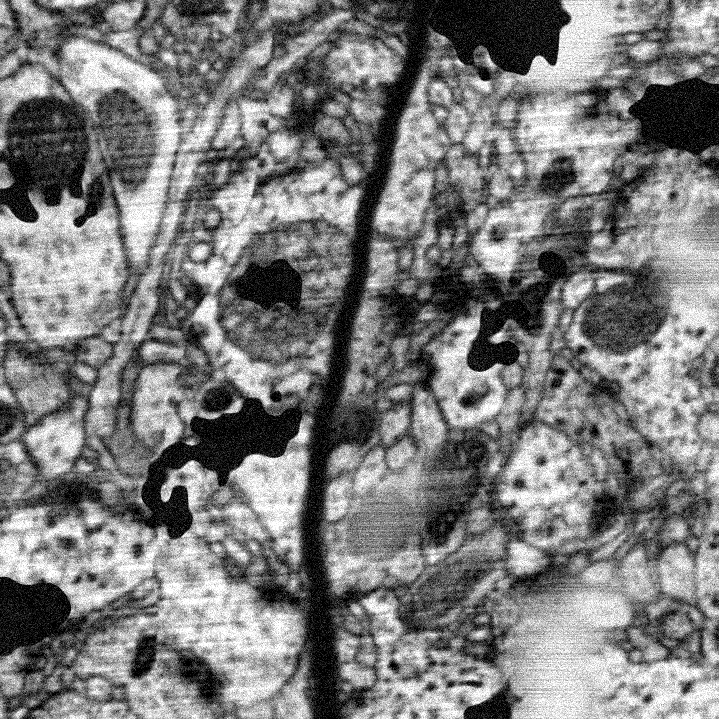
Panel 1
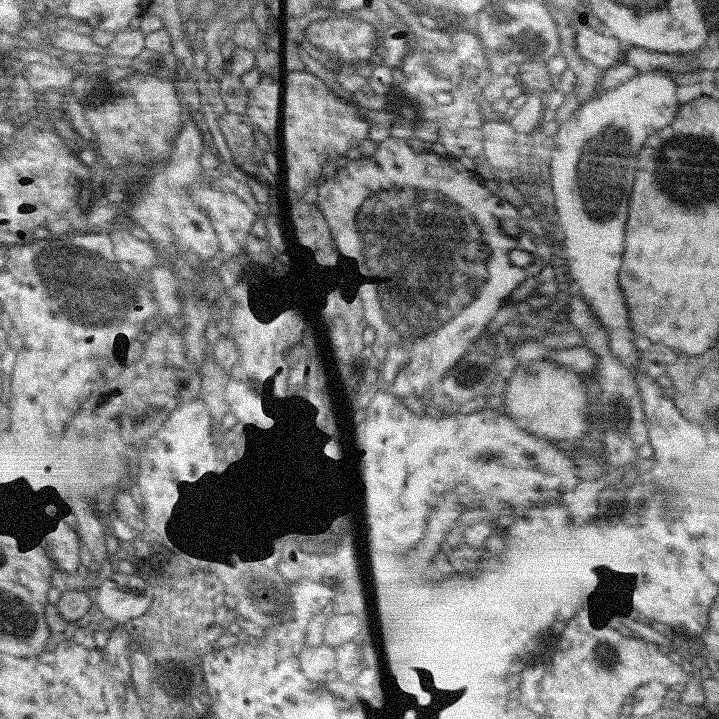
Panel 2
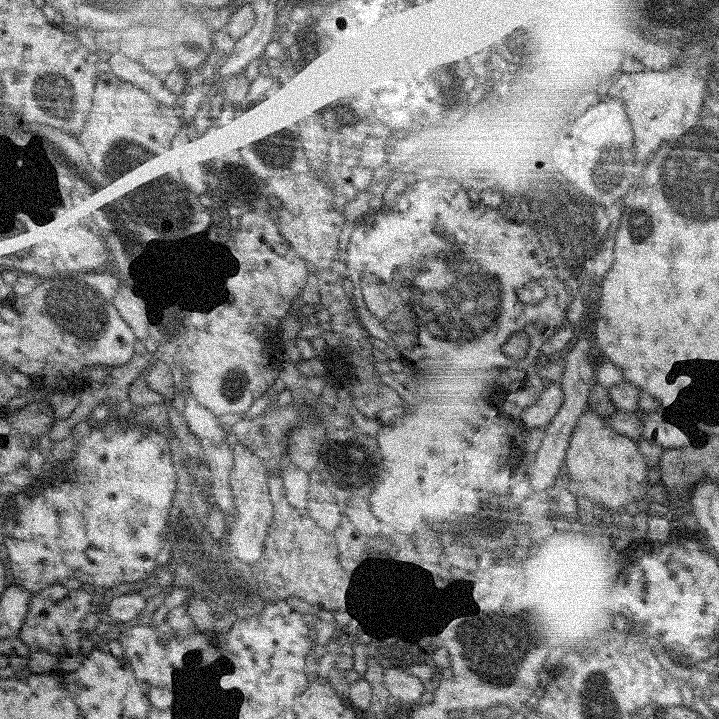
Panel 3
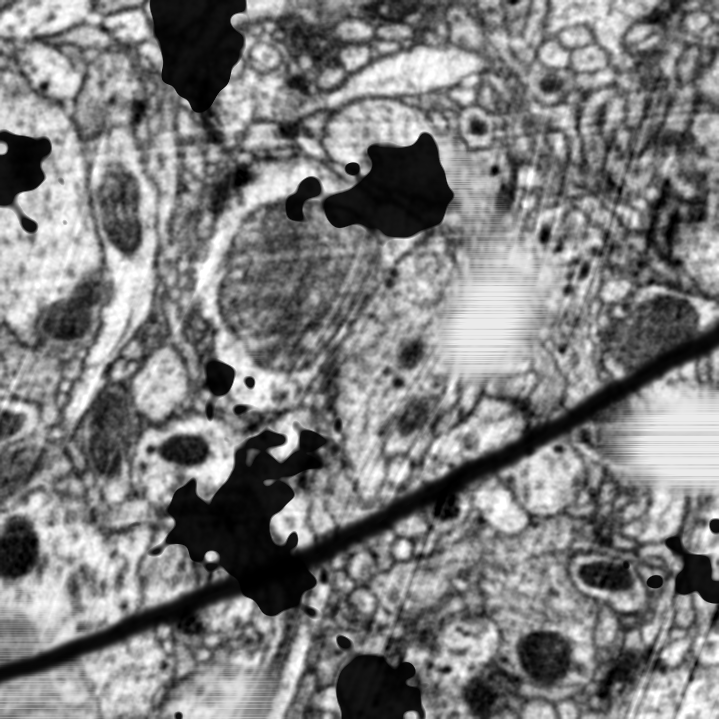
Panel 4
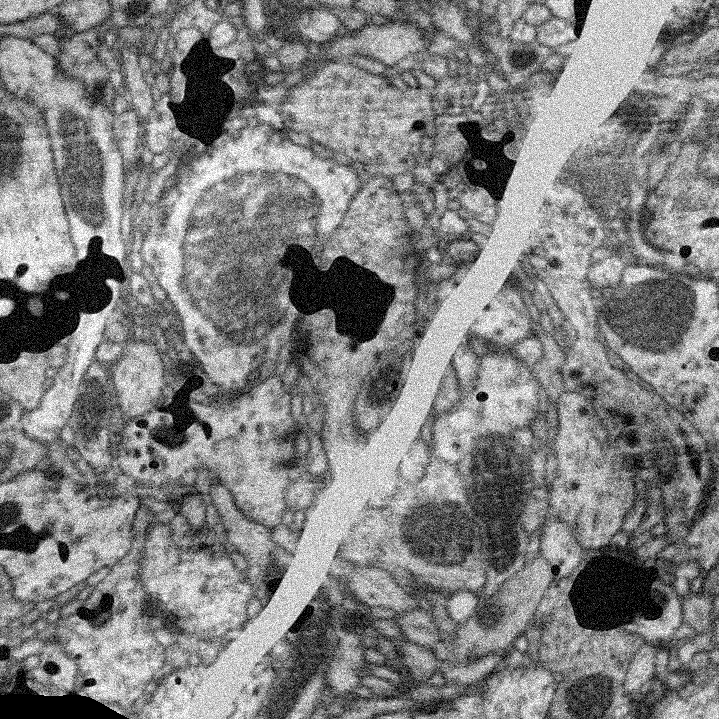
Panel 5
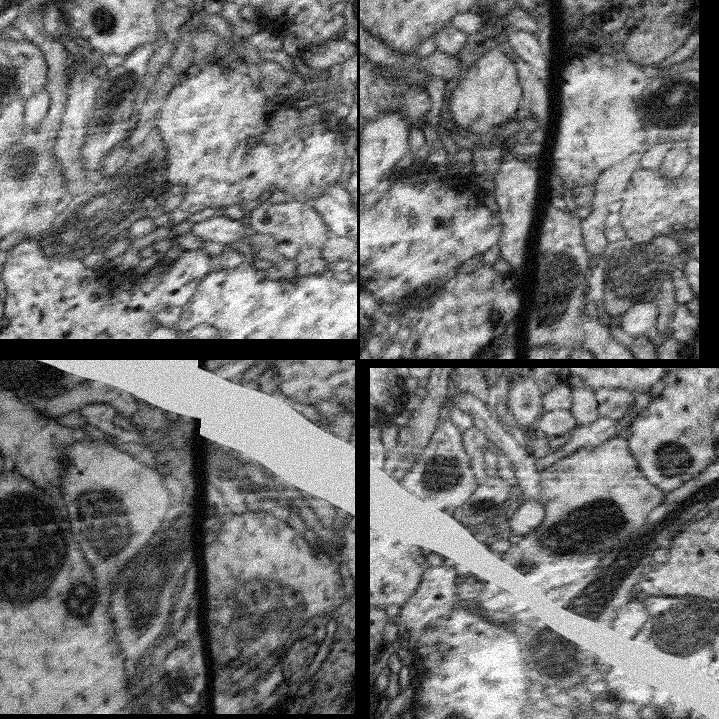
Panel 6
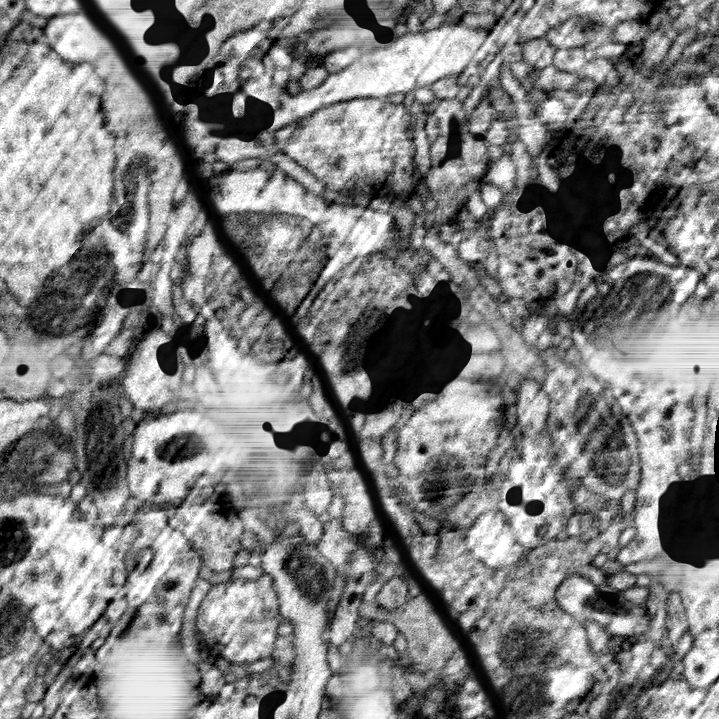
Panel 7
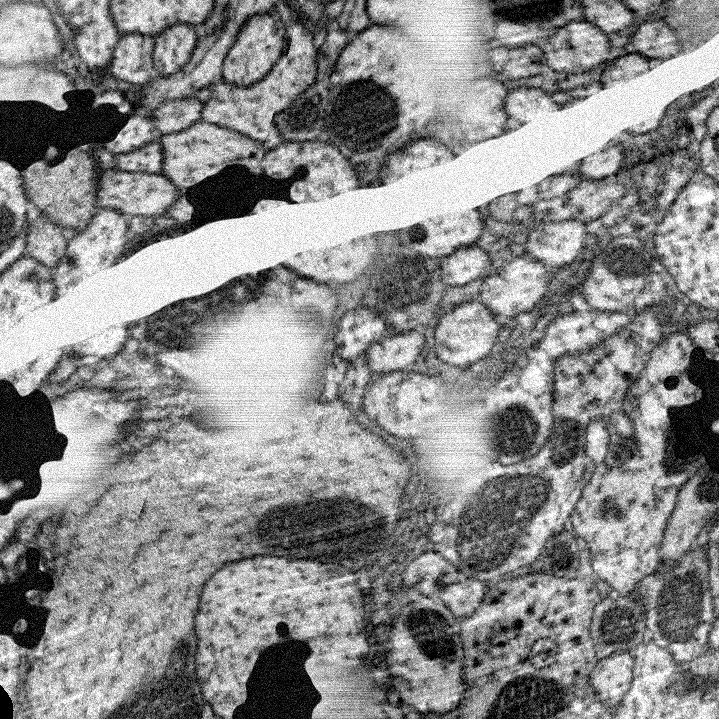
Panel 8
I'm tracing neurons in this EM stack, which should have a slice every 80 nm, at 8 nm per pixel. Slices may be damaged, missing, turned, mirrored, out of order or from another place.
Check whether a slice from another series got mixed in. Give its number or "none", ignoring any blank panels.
8

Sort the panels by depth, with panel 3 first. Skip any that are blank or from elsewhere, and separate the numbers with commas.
3, 6, 1, 2, 5, 4, 7

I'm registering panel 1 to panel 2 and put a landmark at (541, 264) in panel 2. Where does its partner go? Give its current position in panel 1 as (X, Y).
(181, 255)

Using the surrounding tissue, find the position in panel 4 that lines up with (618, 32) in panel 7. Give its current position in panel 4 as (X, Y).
(637, 27)

